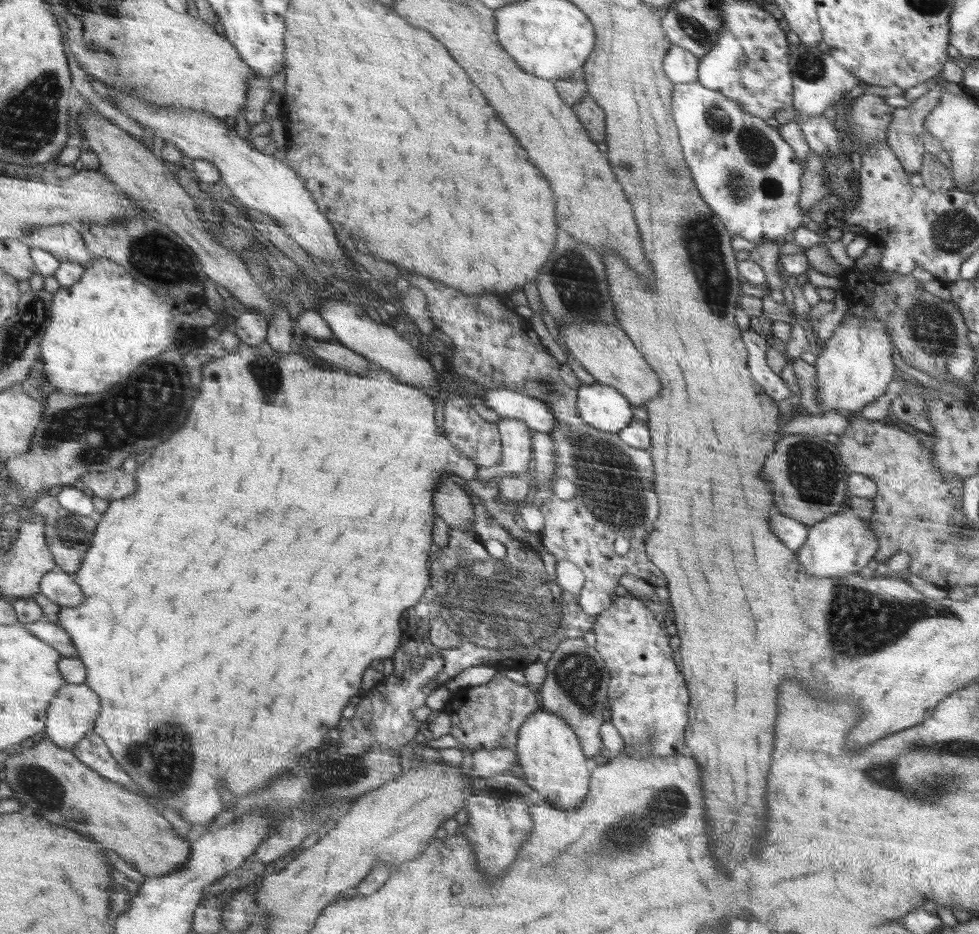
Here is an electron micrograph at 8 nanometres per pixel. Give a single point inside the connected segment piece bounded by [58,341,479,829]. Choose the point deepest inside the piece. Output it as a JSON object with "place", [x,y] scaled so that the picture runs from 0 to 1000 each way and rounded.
{"place":[336,511]}

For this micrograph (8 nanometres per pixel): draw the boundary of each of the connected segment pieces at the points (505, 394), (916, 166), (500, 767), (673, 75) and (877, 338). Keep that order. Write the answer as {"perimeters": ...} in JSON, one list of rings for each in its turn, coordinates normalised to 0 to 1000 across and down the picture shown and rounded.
{"perimeters":[[[[517,415],[496,416],[493,427],[508,443],[537,451],[545,463],[562,464],[568,456],[568,444],[560,431],[547,425]]],[[[956,91],[926,116],[913,118],[905,151],[930,188],[941,184],[946,164],[943,155],[944,131],[960,109],[962,99],[962,94]]],[[[511,800],[503,803],[488,803],[482,806],[483,832],[501,833],[520,828],[521,821],[529,817],[525,800]]],[[[688,49],[679,61],[678,75],[688,90],[709,89],[715,84],[715,65],[704,54]]],[[[874,338],[862,343],[859,349],[852,353],[851,359],[843,365],[839,373],[839,378],[835,381],[834,395],[834,428],[840,437],[840,441],[852,441],[863,443],[875,443],[885,433],[893,430],[895,426],[901,424],[911,409],[913,400],[913,388],[911,388],[911,370],[905,360],[903,349],[895,339],[888,344],[878,344]]]]}

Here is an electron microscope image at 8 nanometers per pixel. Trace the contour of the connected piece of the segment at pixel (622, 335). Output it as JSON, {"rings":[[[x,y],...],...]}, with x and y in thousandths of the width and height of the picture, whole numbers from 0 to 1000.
{"rings":[[[614,346],[586,347],[574,352],[574,359],[578,373],[611,410],[630,415],[650,437],[658,436],[676,418],[670,398],[662,392],[656,377],[650,375],[650,369],[635,351]]]}

